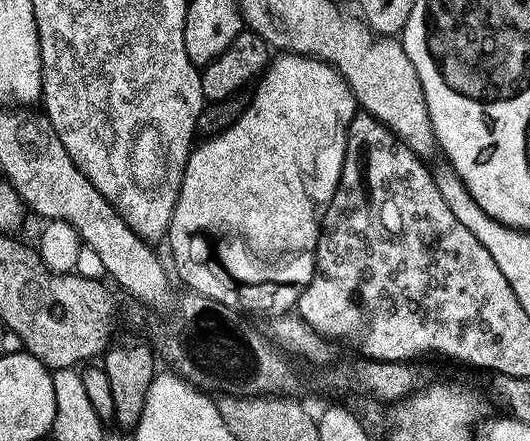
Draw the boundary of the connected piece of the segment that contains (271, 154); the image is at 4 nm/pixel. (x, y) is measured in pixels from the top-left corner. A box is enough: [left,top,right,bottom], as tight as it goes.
[167,52,357,254]

